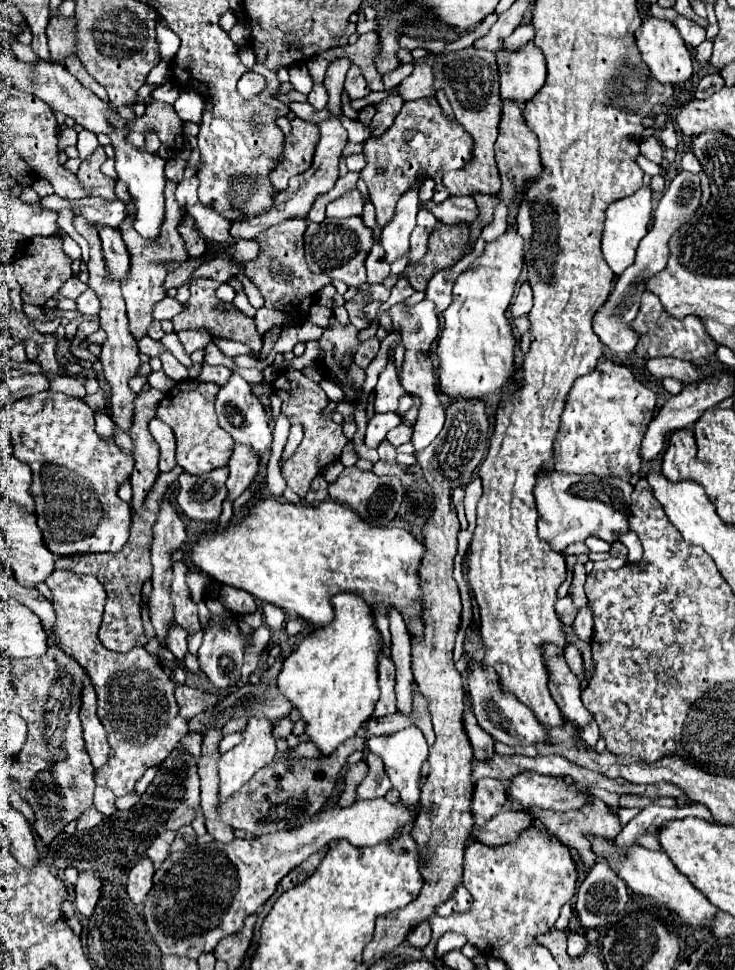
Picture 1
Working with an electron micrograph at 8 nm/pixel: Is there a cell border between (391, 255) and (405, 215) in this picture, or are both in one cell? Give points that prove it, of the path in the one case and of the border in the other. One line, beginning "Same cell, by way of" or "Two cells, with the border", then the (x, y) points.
Same cell, by way of (393, 232)

